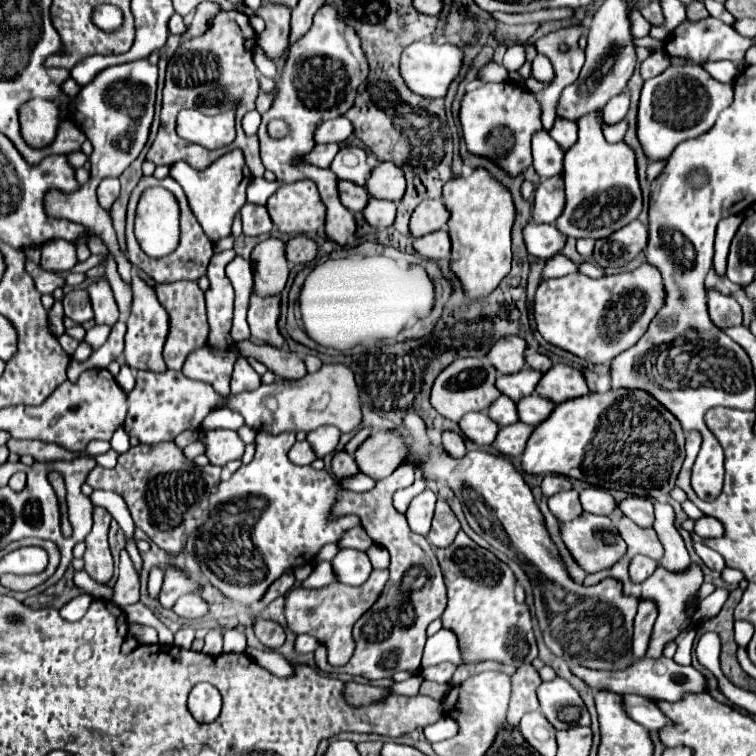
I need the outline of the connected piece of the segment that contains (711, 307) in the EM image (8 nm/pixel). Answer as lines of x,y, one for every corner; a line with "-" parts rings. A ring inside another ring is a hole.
716,290
708,292
708,312
712,322
718,328
740,326
742,324
742,308
732,296
722,296

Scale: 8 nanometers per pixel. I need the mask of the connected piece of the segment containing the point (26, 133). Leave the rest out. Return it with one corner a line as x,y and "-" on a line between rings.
34,98
20,106
20,134
32,148
46,148
56,138
56,100

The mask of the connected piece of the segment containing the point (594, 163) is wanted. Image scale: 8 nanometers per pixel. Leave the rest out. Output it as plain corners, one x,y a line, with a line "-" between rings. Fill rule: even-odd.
602,112
578,120
578,142
566,152
566,208
558,218
558,230
570,238
608,238
612,232
636,220
642,212
642,190
636,170
636,154
626,142
610,144
600,130

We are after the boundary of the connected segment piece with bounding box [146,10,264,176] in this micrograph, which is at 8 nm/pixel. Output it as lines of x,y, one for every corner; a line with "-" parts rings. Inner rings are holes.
230,10
230,12
220,12
210,28
192,40
186,40
178,52
170,58
168,70
166,70
166,86
164,86
164,98
162,98
162,124
158,130
158,136
152,144
152,148
146,154
146,160
154,162
156,166
166,164
172,166
178,160
184,160
192,168
202,170
208,164
212,164
222,154
230,150
223,147
218,150
208,150
204,146
186,142
176,134
176,114
182,108
196,108
202,114
220,114
228,108
234,106
234,102
240,102
238,112
235,117
236,138
230,148
240,148
244,152
246,164
254,176
264,176
264,166
260,162
260,150
258,150
258,138
256,136
246,136
240,120
244,118
246,112
254,110
254,102
260,94
258,78
256,78
256,66
252,60
252,52
256,48
256,32
250,26
248,16
242,14
242,24
240,24
240,12
-
206,156
209,156
206,158

